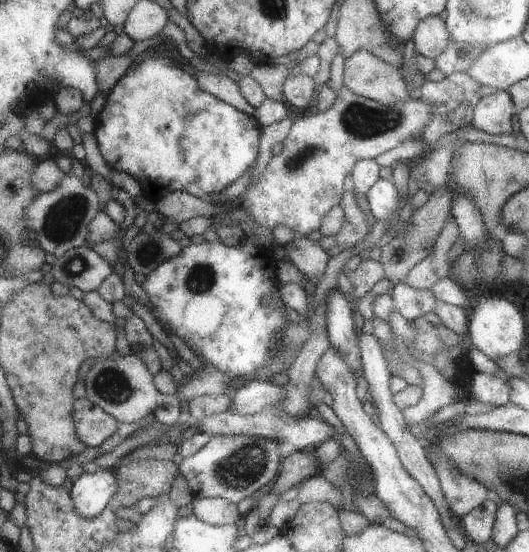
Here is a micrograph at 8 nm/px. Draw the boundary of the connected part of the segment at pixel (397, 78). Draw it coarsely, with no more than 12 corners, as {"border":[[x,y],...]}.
{"border":[[360,50],[343,85],[382,105],[414,98],[399,67]]}

